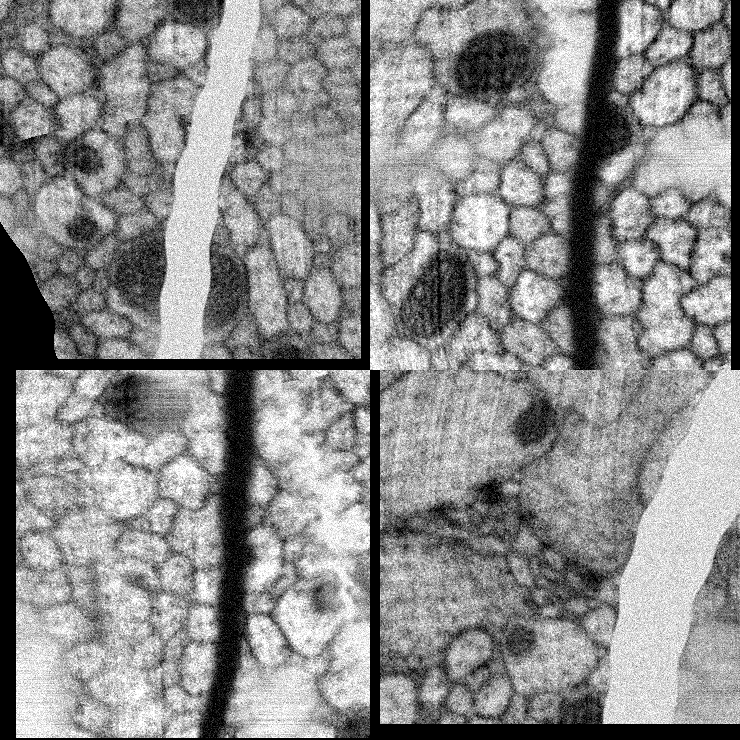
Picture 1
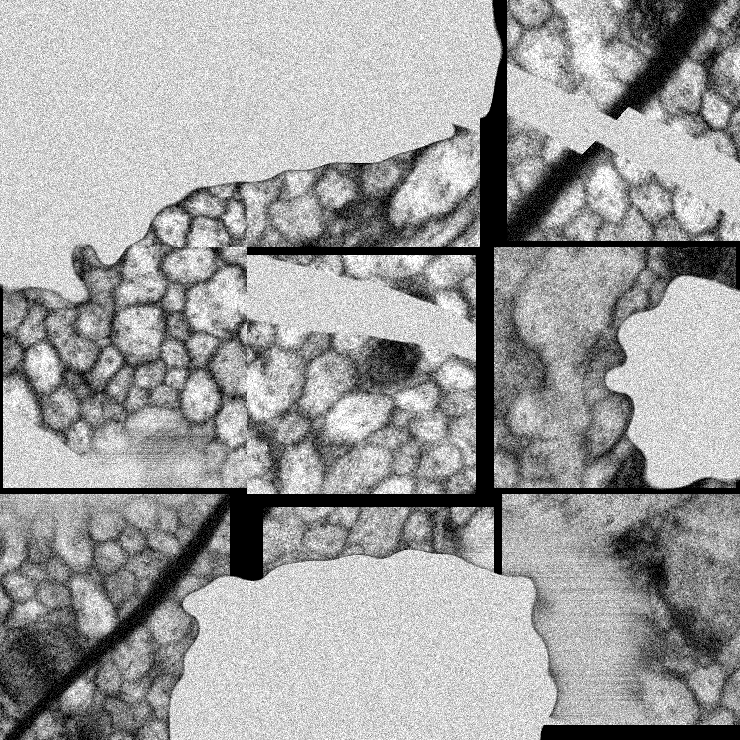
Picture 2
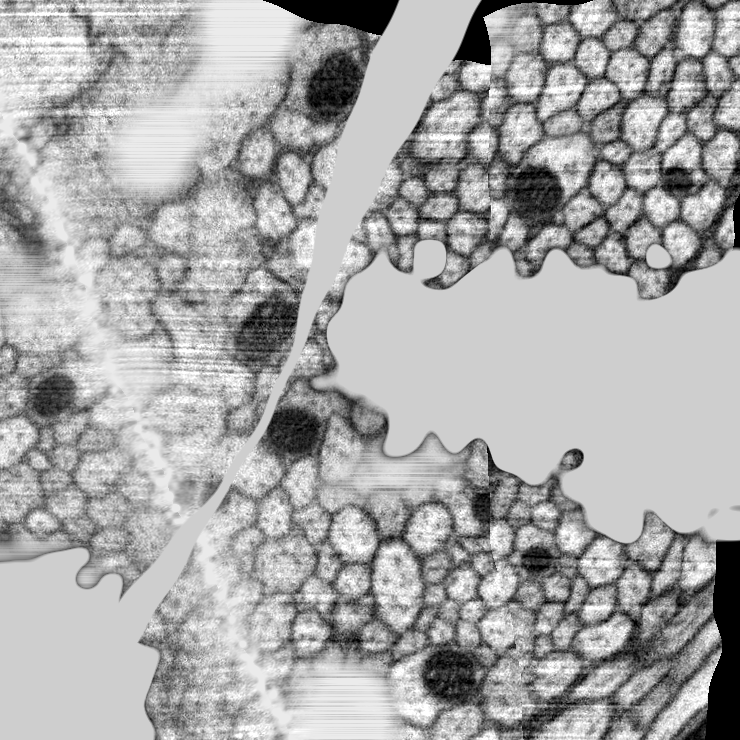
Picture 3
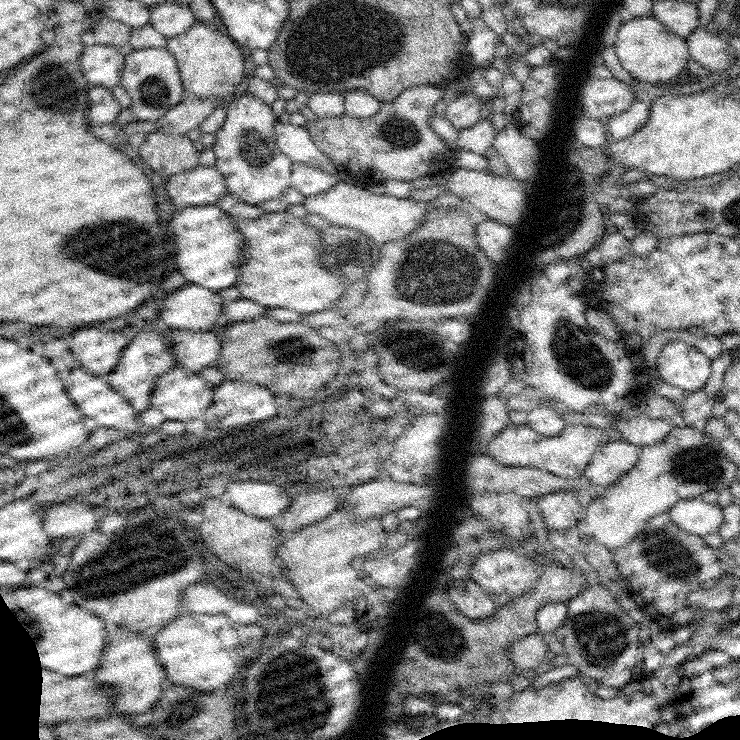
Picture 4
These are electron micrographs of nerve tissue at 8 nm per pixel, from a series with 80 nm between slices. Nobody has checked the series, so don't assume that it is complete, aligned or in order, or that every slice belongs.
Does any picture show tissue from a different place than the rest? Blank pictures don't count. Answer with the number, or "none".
4

